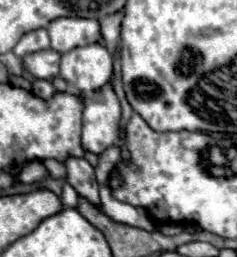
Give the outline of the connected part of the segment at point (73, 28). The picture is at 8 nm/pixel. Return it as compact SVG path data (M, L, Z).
M60 17L48 25L48 35L52 49L58 53L68 53L74 47L88 43L100 43L100 23L96 19L82 17Z

